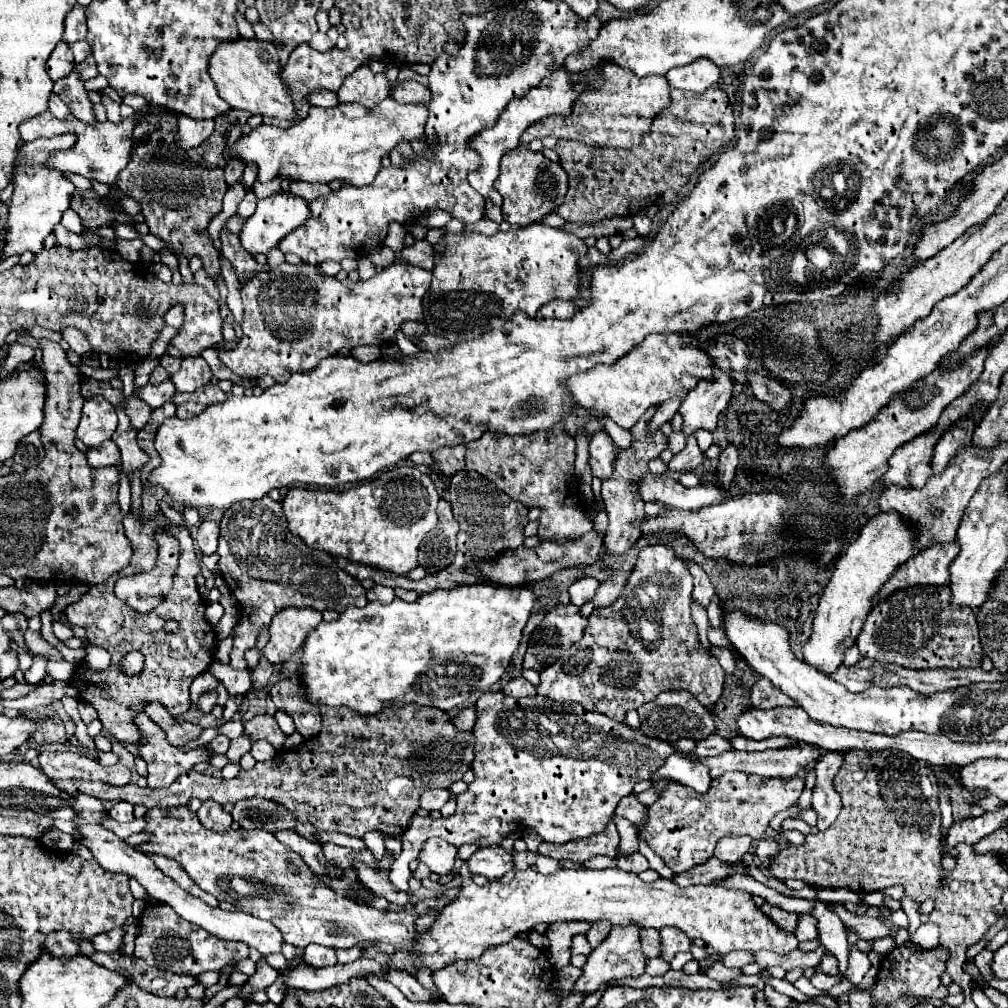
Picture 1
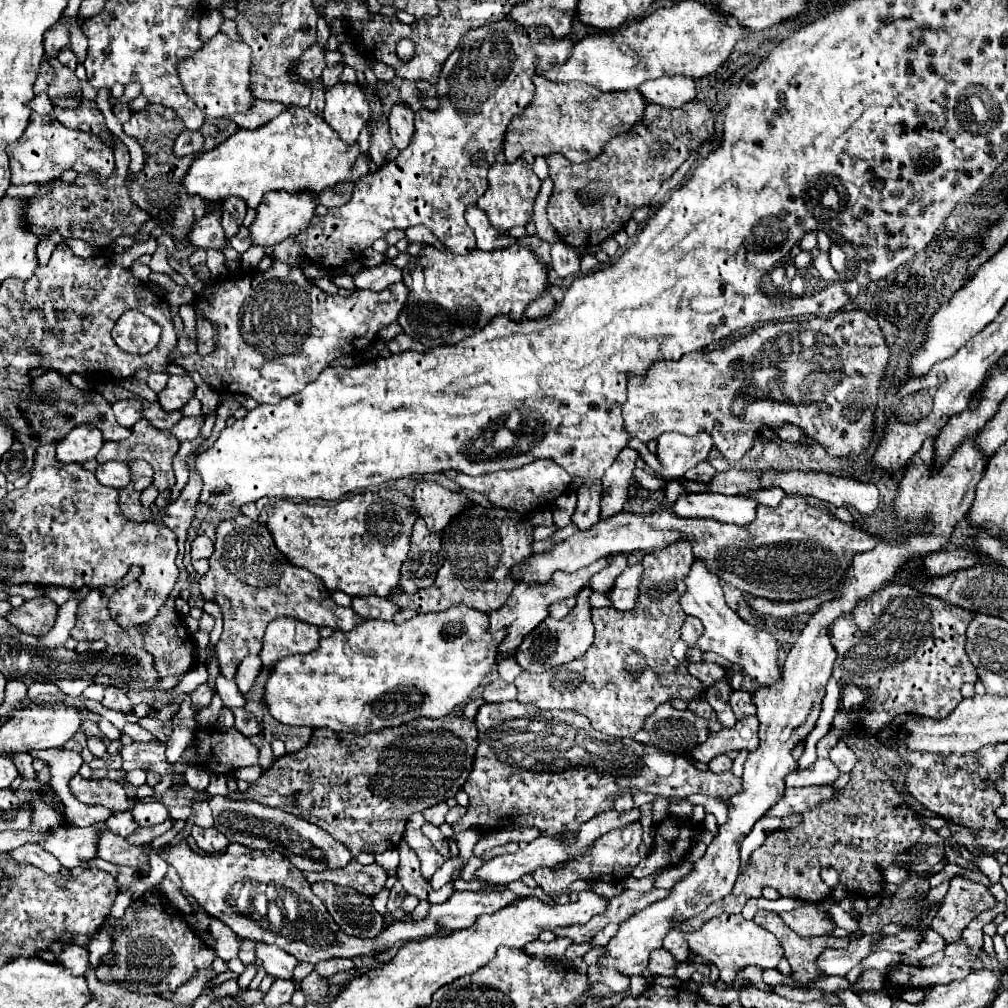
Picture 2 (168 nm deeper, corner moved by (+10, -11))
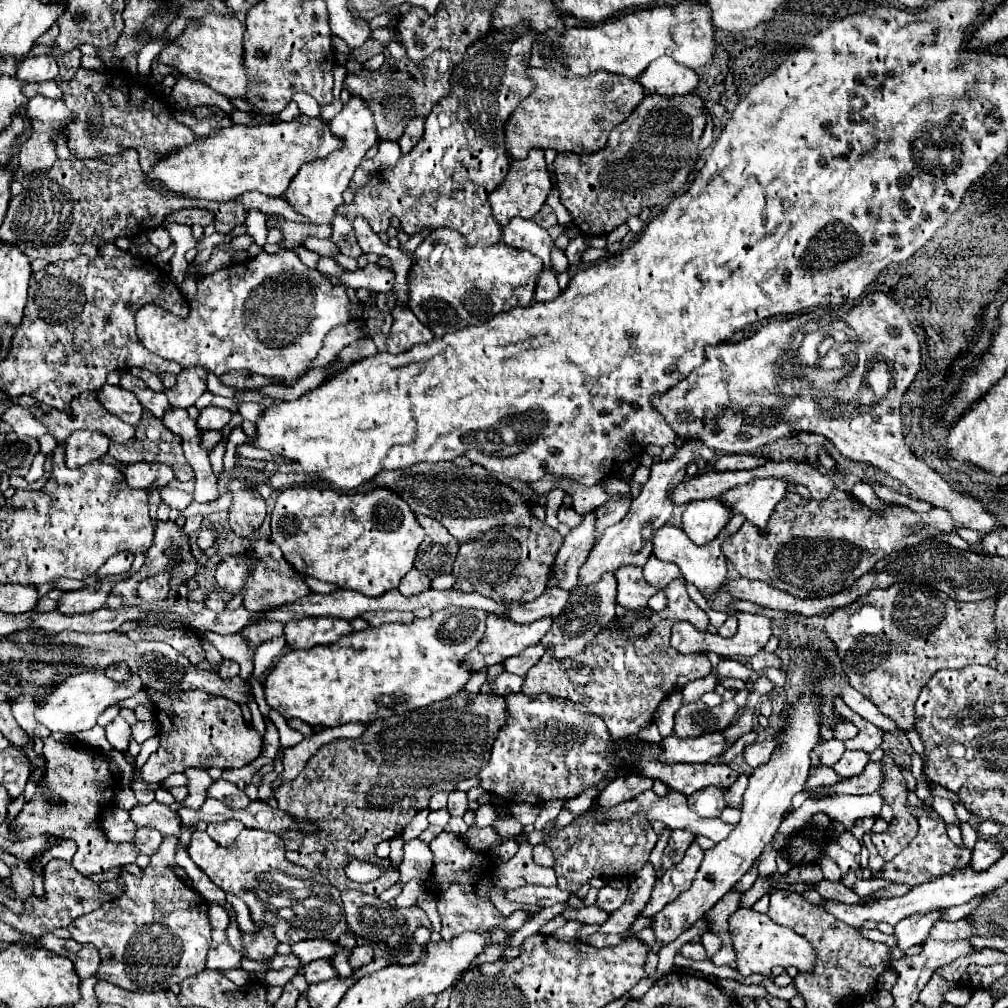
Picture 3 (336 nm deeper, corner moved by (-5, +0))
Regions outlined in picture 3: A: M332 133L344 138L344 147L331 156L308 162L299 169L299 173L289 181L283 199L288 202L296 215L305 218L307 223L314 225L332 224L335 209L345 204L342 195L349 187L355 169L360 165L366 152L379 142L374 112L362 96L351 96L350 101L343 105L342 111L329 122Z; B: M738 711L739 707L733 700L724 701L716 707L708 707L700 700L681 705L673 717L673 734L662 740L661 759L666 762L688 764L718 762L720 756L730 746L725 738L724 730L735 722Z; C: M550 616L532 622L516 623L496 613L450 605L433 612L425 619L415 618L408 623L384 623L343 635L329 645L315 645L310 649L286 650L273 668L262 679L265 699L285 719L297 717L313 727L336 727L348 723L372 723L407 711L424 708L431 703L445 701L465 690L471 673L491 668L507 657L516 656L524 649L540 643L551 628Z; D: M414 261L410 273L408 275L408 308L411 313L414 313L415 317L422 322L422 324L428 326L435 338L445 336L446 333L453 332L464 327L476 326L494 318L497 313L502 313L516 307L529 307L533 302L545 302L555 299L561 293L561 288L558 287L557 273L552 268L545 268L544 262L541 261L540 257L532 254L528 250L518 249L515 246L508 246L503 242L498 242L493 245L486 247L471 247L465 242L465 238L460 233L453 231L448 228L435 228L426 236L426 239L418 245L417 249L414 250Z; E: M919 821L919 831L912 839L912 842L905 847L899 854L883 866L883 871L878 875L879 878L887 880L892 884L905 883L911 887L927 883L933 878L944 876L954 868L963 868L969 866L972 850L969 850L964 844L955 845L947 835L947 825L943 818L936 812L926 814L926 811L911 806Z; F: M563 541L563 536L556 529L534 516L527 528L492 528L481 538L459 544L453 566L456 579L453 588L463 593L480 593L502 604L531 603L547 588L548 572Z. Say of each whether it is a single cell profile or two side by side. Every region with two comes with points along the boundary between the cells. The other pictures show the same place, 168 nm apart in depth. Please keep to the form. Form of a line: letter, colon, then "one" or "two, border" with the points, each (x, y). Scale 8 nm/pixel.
A: one
B: two, border (723, 732), (709, 732), (683, 738), (673, 734)
C: two, border (489, 613), (485, 619), (482, 639), (464, 660), (471, 672)
D: two, border (544, 267), (536, 281), (533, 295), (535, 301)
E: one
F: one

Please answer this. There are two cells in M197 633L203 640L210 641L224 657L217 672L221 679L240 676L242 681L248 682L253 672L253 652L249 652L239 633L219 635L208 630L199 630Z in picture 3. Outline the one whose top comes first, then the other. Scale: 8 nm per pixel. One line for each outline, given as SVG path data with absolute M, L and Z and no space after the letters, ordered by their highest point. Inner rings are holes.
M199 630L197 633L203 640L210 641L222 657L236 661L240 666L240 679L248 682L248 677L253 672L253 652L249 652L244 638L239 633L219 635L208 630Z
M224 658L222 661L222 665L220 665L220 670L217 672L217 675L221 677L221 679L228 679L231 677L239 676L240 666L236 661L232 661L232 659Z

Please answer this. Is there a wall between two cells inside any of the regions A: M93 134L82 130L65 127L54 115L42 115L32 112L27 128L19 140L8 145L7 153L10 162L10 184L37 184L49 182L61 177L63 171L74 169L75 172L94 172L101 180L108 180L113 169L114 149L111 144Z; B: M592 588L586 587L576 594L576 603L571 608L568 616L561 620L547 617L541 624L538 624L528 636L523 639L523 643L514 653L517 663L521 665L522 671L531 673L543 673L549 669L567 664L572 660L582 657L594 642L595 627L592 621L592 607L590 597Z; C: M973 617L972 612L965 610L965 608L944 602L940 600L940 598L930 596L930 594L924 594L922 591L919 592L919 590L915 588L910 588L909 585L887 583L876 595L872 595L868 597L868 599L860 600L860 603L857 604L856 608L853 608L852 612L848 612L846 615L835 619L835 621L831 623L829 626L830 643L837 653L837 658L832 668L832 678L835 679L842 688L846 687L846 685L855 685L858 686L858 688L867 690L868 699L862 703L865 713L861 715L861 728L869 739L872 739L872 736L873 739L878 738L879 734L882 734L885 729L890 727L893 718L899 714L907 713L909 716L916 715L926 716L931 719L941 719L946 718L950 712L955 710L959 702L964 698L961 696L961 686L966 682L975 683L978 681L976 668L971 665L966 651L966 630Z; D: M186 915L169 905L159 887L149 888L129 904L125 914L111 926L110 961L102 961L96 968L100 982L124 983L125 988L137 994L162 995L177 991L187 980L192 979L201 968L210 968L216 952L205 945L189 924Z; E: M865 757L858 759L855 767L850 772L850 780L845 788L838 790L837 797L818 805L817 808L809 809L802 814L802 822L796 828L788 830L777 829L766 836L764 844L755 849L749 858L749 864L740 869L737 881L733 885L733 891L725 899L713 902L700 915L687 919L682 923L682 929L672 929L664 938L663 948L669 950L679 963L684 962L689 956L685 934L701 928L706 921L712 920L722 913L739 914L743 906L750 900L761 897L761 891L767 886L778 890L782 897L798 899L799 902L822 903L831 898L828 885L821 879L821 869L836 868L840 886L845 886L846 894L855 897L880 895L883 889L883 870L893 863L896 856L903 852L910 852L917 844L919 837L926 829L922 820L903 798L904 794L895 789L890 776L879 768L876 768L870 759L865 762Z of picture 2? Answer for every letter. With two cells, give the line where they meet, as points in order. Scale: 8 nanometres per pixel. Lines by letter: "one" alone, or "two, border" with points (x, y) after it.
A: one
B: one
C: one
D: one
E: one

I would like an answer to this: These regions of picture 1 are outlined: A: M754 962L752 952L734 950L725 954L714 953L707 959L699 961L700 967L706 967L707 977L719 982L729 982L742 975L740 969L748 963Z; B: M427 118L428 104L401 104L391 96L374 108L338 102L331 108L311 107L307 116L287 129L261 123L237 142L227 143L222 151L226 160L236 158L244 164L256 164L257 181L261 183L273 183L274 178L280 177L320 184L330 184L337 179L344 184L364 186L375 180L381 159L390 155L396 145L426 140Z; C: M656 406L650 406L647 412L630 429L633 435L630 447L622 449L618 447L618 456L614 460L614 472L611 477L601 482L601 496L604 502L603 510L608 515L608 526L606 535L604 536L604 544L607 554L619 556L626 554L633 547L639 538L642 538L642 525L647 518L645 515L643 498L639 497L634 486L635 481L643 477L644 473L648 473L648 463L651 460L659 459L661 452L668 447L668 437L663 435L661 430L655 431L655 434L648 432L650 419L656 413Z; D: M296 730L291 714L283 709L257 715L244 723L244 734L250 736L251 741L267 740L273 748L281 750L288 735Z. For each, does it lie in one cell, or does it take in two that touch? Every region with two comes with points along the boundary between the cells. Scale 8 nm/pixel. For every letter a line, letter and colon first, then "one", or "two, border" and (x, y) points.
A: two, border (706, 968), (713, 962), (722, 961), (727, 966), (735, 967), (739, 970)
B: one
C: one
D: two, border (273, 712), (272, 716), (275, 722), (287, 736)

